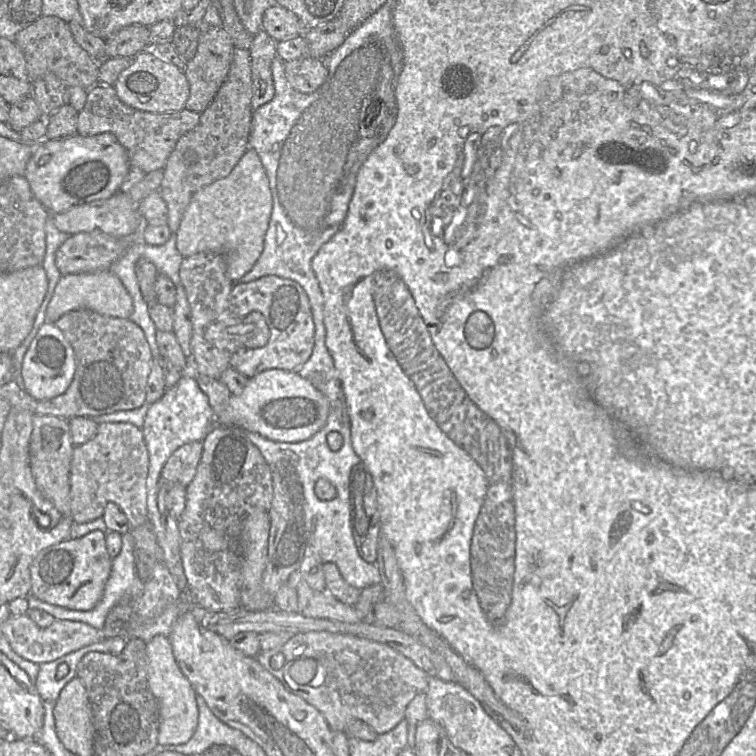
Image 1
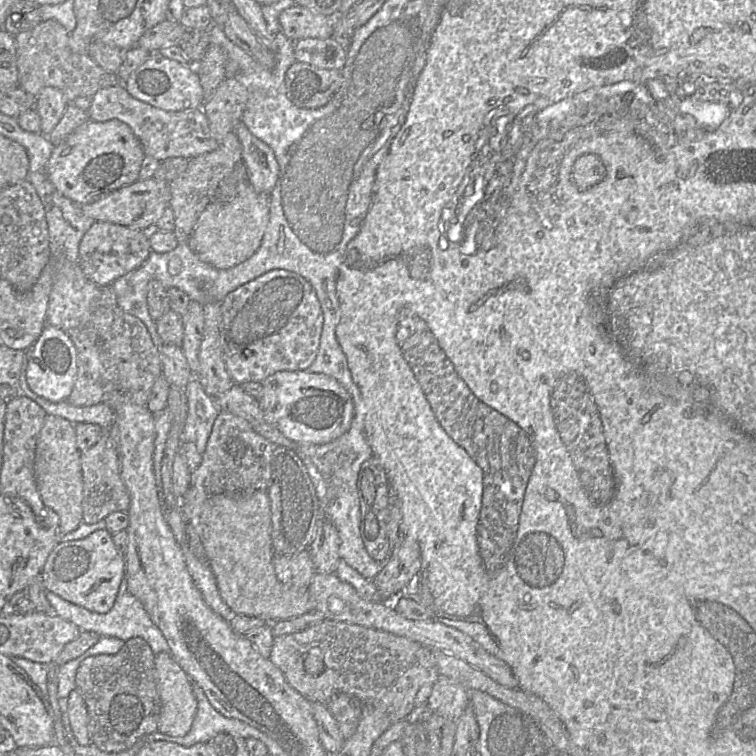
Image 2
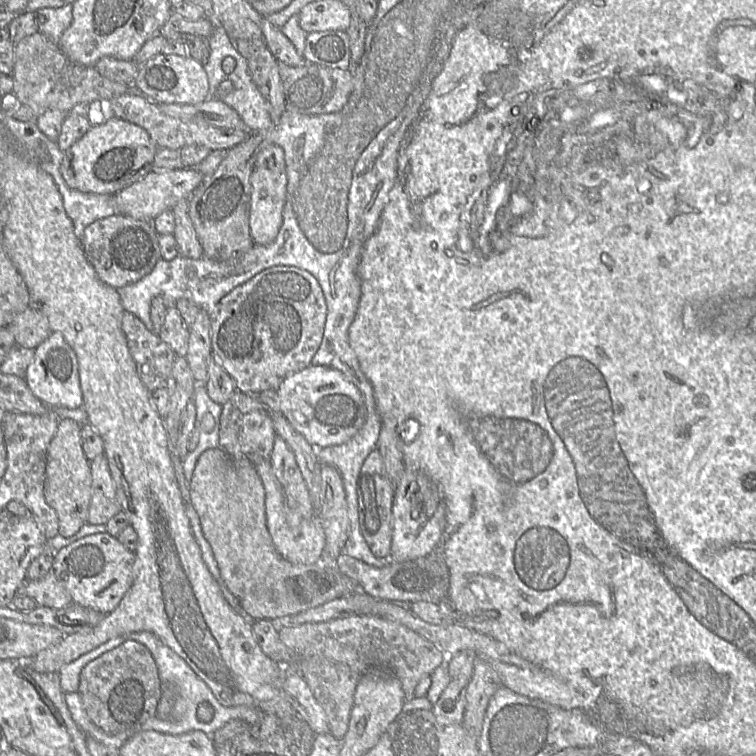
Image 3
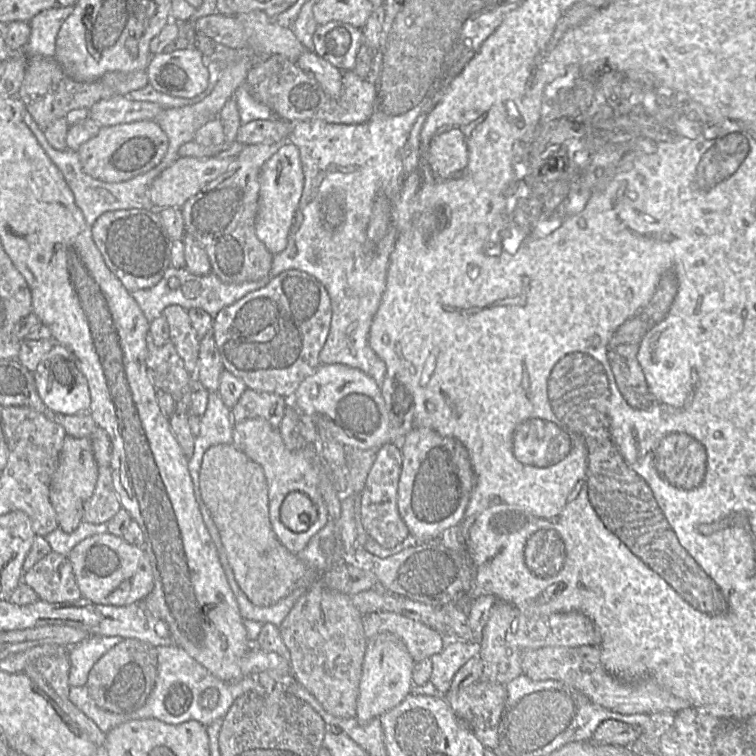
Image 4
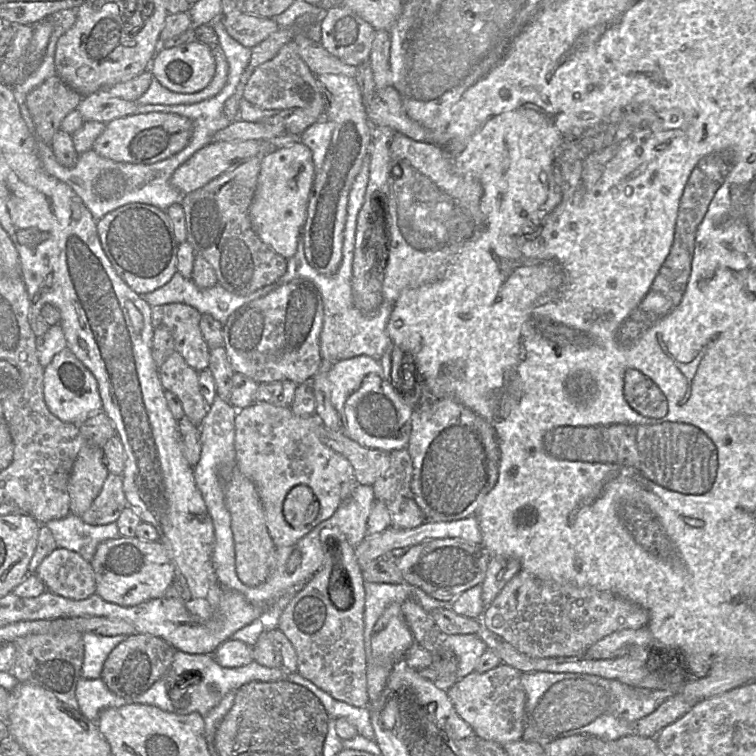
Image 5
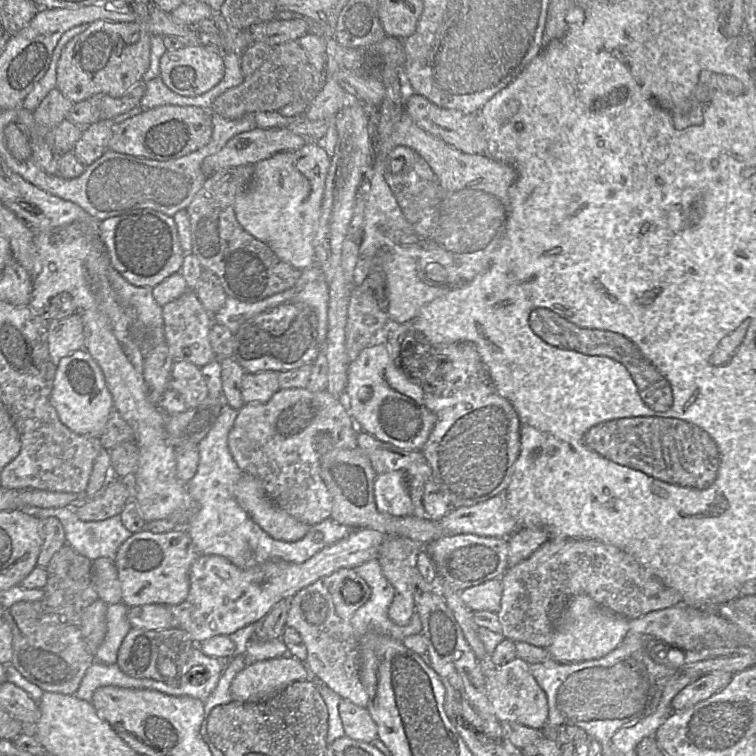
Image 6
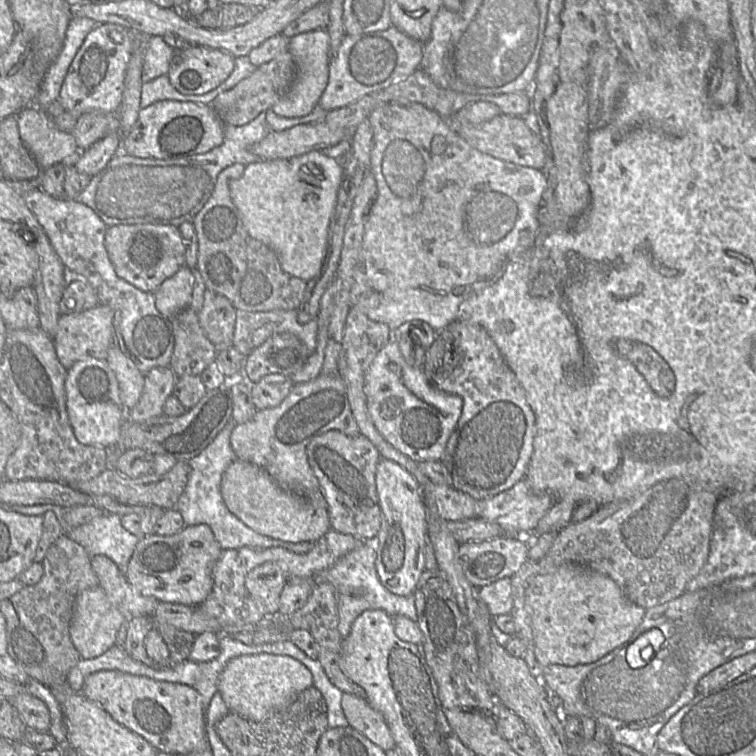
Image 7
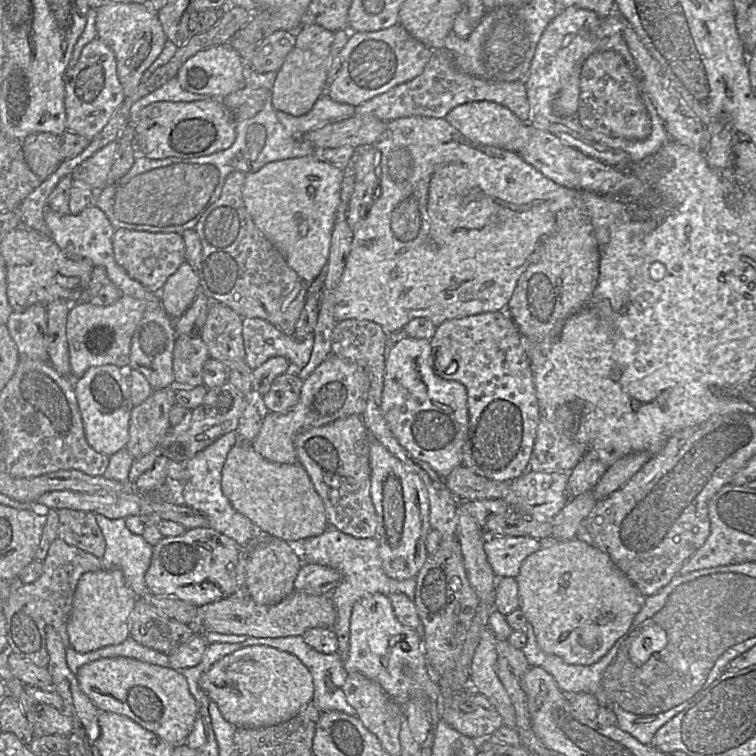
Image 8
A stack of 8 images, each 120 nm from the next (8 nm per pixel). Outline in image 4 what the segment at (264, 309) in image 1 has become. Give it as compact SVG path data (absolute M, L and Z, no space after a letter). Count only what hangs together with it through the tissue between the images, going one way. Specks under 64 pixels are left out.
M292 269L221 309L213 320L212 335L224 370L241 379L248 389L291 399L302 381L320 365L319 353L329 333L331 315L330 297L324 286L308 273Z

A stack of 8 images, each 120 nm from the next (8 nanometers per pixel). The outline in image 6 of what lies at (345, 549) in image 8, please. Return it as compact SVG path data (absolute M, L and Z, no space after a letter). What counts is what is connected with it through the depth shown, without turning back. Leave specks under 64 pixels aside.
M378 559L369 560L354 570L371 590L369 600L351 620L357 637L374 631L402 641L407 636L421 633L422 624L416 611L405 626L396 625L389 619L388 609L394 597L394 587L384 576Z

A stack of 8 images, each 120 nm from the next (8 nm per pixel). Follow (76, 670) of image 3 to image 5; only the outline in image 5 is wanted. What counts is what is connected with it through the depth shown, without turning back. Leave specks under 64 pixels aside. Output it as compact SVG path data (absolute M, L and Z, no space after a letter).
M91 632L84 633L84 660L81 677L85 679L100 678L107 657L127 637L127 635L102 636Z

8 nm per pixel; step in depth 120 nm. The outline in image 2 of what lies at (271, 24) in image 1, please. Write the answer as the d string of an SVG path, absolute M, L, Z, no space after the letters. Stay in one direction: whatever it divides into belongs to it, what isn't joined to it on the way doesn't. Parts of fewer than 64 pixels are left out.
M294 5L280 13L280 30L293 41L303 38L325 39L333 36L334 18Z

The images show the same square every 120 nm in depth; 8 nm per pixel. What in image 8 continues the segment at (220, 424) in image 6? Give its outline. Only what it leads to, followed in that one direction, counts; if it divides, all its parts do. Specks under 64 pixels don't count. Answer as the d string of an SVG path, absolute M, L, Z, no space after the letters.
M236 430L227 432L216 439L208 447L198 452L193 458L186 461L186 468L190 473L190 478L178 488L178 500L188 507L202 513L207 519L209 527L233 539L239 545L245 545L250 539L261 532L246 516L233 508L228 498L224 495L221 487L222 469L228 452L237 444L240 437Z

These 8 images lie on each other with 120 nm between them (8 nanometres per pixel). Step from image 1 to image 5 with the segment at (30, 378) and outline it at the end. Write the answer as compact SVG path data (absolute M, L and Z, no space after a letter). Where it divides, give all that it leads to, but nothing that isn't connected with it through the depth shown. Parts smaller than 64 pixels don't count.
M68 347L57 353L51 363L44 367L43 390L48 409L64 422L80 424L91 415L103 411L95 376Z

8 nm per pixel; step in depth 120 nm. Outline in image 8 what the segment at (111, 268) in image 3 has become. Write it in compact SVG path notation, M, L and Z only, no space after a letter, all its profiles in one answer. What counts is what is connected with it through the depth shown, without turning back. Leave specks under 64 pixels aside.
M118 228L114 231L112 245L117 264L130 278L158 295L167 279L185 261L185 243L179 233L155 233Z

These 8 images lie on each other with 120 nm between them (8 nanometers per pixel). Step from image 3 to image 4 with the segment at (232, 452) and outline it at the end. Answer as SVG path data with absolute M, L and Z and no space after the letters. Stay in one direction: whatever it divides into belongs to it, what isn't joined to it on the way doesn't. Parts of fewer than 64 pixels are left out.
M246 389L231 409L233 424L248 419L262 418L278 428L285 414L287 399L283 396Z

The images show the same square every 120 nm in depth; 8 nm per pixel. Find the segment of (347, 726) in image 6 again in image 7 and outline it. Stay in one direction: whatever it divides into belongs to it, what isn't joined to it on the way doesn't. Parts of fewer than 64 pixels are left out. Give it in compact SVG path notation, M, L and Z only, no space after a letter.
M343 693L341 707L350 727L384 751L395 749L395 741L383 716L366 699Z

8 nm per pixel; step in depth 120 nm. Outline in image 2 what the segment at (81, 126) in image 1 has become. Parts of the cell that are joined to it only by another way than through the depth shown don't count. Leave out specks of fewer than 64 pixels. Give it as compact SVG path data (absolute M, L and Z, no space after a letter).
M120 83L98 90L91 98L87 114L92 121L117 119L126 123L140 141L145 156L151 156L160 162L173 157L190 159L218 147L217 141L211 135L209 122L202 107L165 111L134 98Z

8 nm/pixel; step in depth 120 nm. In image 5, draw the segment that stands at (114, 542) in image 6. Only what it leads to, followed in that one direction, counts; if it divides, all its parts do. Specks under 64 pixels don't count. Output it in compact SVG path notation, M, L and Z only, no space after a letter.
M69 513L62 519L46 523L59 548L80 554L91 562L98 545L120 536L116 522L105 525L90 525L81 517Z

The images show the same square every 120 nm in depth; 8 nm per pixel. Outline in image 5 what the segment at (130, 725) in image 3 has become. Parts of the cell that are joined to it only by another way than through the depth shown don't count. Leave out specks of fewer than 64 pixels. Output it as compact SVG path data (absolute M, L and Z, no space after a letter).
M132 634L111 651L100 678L111 692L120 697L140 695L167 674L176 652L177 649L162 638L150 634Z

